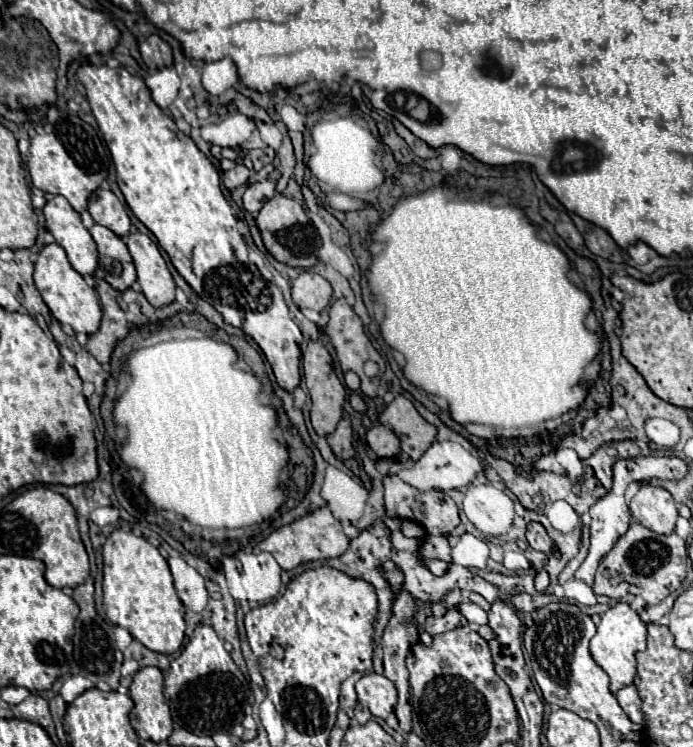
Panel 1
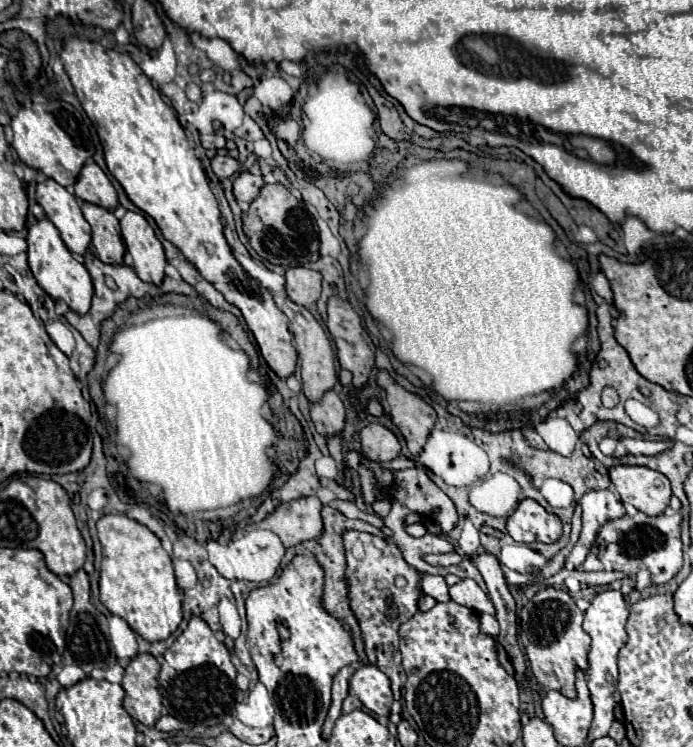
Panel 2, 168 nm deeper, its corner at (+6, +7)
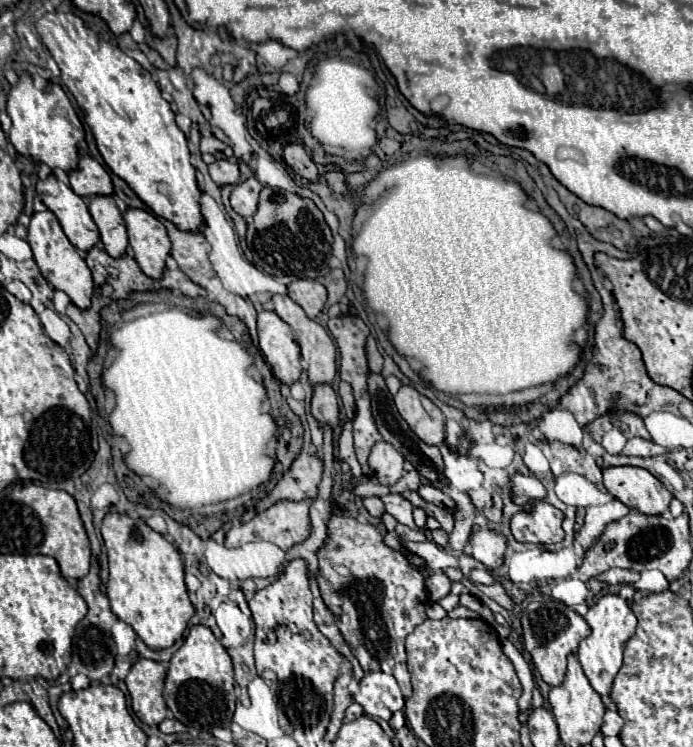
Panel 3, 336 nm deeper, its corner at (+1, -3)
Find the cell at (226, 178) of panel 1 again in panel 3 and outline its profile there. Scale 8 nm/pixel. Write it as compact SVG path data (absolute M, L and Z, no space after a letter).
M217 160L209 166L209 174L217 186L225 184L237 184L239 182L239 168L237 164L231 164L229 160Z

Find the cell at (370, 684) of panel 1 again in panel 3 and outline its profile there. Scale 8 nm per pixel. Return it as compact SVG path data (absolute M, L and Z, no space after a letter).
M369 672L359 682L359 692L355 696L365 710L365 714L373 718L389 720L397 710L403 710L405 700L399 690L399 684L391 674L385 672Z

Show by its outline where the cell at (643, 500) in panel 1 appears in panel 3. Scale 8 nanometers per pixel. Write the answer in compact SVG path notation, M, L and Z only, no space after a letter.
M613 466L603 470L605 488L625 506L641 514L661 516L669 510L673 494L647 470L633 466Z

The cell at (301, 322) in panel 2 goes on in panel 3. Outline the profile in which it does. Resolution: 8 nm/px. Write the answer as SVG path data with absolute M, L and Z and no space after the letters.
M277 294L273 296L273 302L275 302L275 312L277 316L287 322L295 336L297 336L297 342L301 346L301 356L303 356L303 362L307 364L307 372L309 372L309 382L311 386L319 386L319 384L333 384L335 376L337 376L337 350L335 350L335 344L331 340L331 336L327 334L327 330L317 324L315 320L307 318L307 314L301 310L301 306L297 306L287 294Z

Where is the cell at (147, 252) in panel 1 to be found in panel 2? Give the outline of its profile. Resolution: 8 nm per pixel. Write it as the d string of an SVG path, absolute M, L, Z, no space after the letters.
M126 212L120 220L120 230L128 252L134 258L134 270L144 282L160 284L164 278L164 248L140 212Z

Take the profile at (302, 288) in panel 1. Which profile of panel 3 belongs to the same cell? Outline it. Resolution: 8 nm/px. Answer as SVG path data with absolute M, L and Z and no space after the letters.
M297 278L289 284L289 298L297 302L309 318L315 318L327 302L327 288L315 280Z

